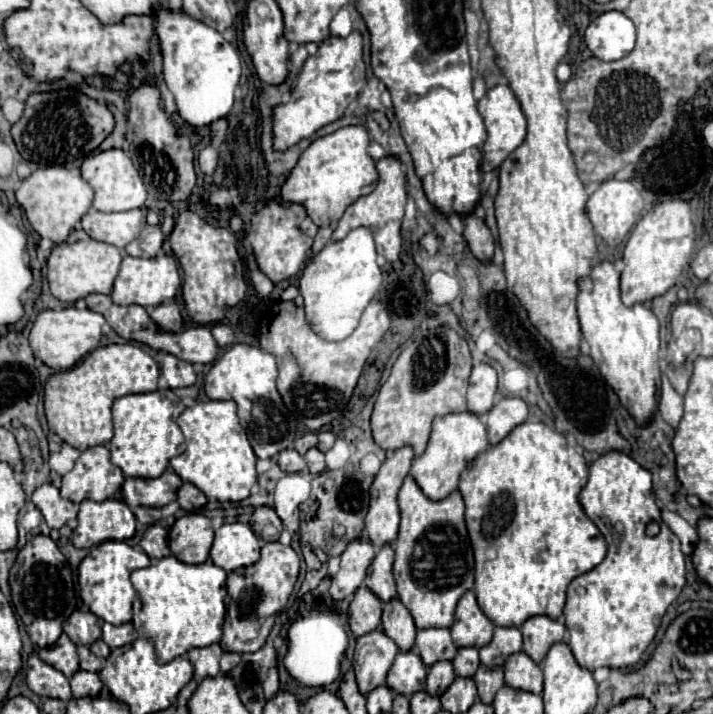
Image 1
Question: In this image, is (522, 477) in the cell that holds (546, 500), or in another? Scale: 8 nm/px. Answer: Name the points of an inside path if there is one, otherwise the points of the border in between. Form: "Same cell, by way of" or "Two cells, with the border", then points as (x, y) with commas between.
Same cell, by way of (549, 493), (530, 493)

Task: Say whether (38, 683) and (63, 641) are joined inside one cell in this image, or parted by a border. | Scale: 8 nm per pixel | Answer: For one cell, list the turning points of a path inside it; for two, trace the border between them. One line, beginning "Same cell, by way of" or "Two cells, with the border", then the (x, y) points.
Two cells, with the border (36, 652), (46, 664), (50, 664), (50, 666), (62, 672), (69, 679)

